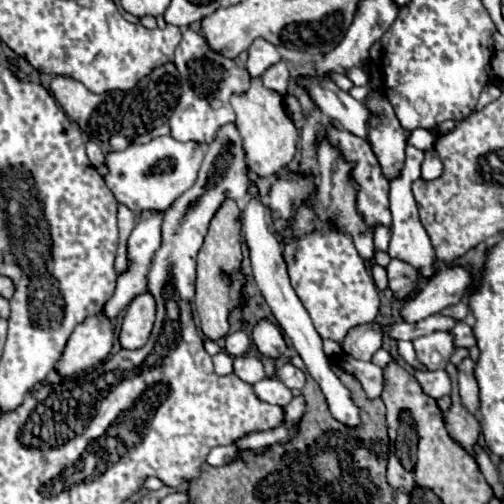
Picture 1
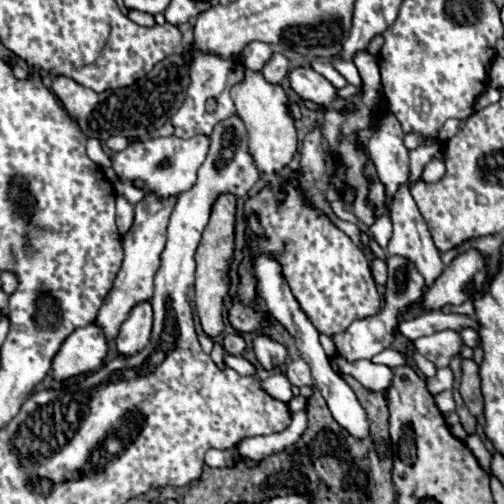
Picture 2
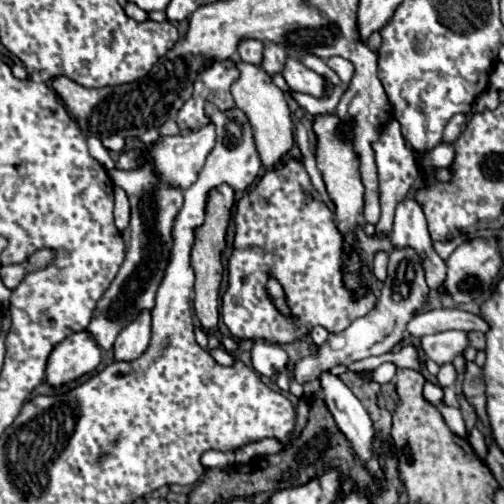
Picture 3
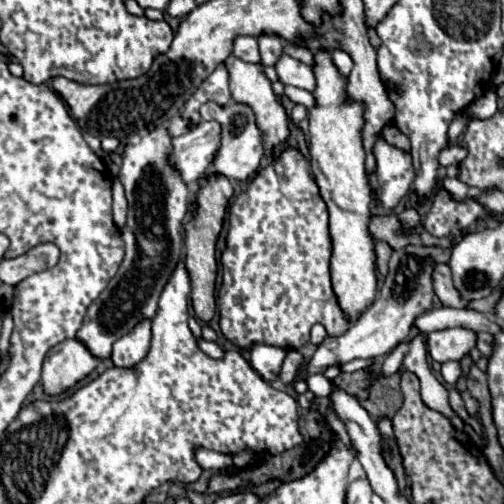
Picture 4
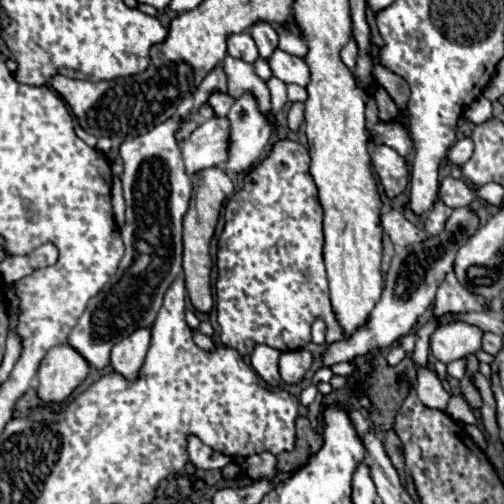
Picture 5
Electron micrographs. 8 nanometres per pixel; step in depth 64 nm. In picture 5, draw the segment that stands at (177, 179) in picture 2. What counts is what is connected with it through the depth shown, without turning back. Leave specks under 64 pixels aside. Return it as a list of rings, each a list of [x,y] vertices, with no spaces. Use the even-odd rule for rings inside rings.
[[[212,118],[202,122],[188,140],[180,142],[188,174],[196,174],[210,166],[224,166],[228,162],[230,122],[226,118]]]

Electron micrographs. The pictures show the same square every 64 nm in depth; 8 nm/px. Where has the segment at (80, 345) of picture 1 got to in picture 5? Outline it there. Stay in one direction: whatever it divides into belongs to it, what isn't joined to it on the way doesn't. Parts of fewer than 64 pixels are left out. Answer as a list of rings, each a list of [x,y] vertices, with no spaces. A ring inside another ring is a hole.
[[[62,344],[60,348],[52,348],[48,356],[40,362],[38,368],[38,398],[42,402],[62,404],[88,376],[90,366],[88,362]]]

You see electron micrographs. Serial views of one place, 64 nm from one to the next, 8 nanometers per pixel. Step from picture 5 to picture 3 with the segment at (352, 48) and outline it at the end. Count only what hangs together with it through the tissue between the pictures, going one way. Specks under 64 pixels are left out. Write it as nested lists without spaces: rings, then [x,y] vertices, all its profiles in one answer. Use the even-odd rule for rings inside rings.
[[[332,56],[326,60],[326,64],[340,76],[342,80],[342,86],[348,86],[350,80],[352,80],[352,74],[354,74],[354,66],[350,60],[342,58],[342,56]]]

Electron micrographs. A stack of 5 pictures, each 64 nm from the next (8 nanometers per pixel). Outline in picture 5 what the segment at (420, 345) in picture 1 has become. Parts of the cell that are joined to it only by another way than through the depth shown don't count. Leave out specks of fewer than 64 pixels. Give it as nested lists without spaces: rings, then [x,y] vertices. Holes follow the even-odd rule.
[[[468,322],[444,324],[432,334],[430,348],[440,362],[448,364],[452,360],[458,360],[482,350],[482,334],[484,332],[478,326],[472,326]]]

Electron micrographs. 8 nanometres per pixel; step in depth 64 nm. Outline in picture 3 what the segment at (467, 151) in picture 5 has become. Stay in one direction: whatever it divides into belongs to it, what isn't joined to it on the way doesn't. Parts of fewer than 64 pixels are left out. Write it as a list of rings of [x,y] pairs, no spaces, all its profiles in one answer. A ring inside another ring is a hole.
[[[438,144],[428,156],[424,156],[424,164],[432,164],[432,168],[448,168],[454,160],[454,146],[452,144]]]

